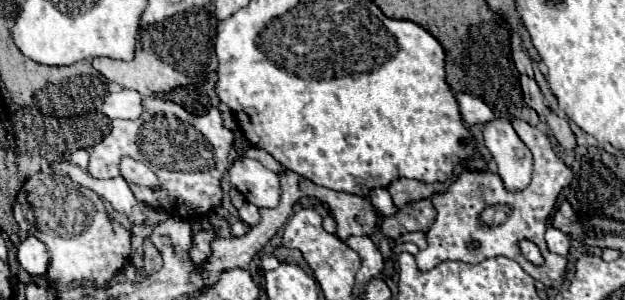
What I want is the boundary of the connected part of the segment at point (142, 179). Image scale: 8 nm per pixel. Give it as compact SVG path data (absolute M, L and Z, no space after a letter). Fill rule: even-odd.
M125 157L121 161L121 175L131 181L131 183L137 183L137 185L147 185L147 187L153 187L157 183L157 177L155 173L143 165L141 161L135 161L131 157Z

